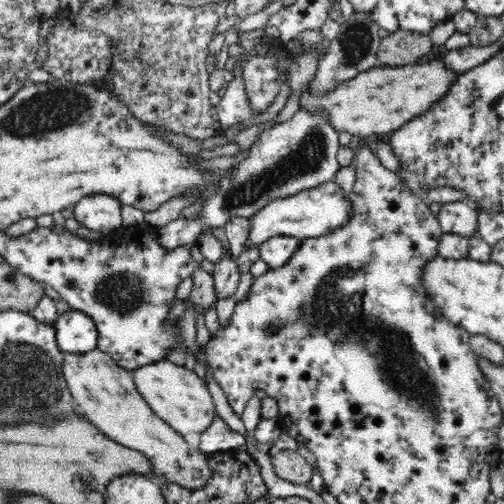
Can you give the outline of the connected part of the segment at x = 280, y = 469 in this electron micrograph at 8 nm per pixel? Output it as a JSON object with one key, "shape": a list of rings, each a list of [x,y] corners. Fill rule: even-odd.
{"shape":[[[280,450],[277,454],[271,453],[271,462],[273,471],[282,480],[299,485],[308,485],[313,468],[306,463],[306,460],[298,452]]]}

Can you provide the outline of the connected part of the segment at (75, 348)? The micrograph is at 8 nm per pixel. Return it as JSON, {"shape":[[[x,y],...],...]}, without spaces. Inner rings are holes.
{"shape":[[[69,310],[54,322],[58,348],[64,353],[84,354],[97,348],[97,328],[90,316]]]}

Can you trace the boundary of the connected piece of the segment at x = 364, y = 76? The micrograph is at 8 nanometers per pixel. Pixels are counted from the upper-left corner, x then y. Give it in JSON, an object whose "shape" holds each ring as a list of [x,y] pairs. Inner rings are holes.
{"shape":[[[433,60],[422,65],[418,63],[400,66],[378,66],[360,72],[358,76],[345,80],[331,91],[323,95],[316,95],[310,90],[302,90],[299,106],[308,112],[325,112],[327,119],[331,122],[338,133],[348,132],[358,142],[372,134],[386,134],[398,130],[404,123],[412,120],[415,116],[420,116],[421,112],[428,110],[437,100],[449,91],[450,86],[457,79],[460,72],[454,72],[442,61]]]}

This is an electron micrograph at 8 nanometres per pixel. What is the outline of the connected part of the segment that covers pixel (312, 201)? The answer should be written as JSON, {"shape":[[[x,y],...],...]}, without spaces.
{"shape":[[[327,182],[318,187],[300,192],[292,197],[270,201],[264,208],[254,213],[249,219],[250,230],[244,248],[258,247],[273,236],[294,236],[299,239],[322,236],[329,230],[344,226],[351,216],[351,204],[348,196],[336,182]]]}

